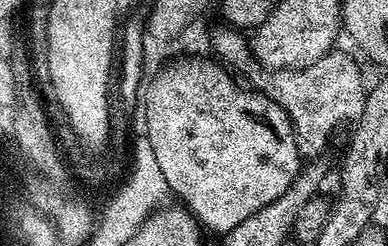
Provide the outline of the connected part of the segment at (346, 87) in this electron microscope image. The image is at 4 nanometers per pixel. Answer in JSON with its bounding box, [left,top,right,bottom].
[266,51,366,158]

